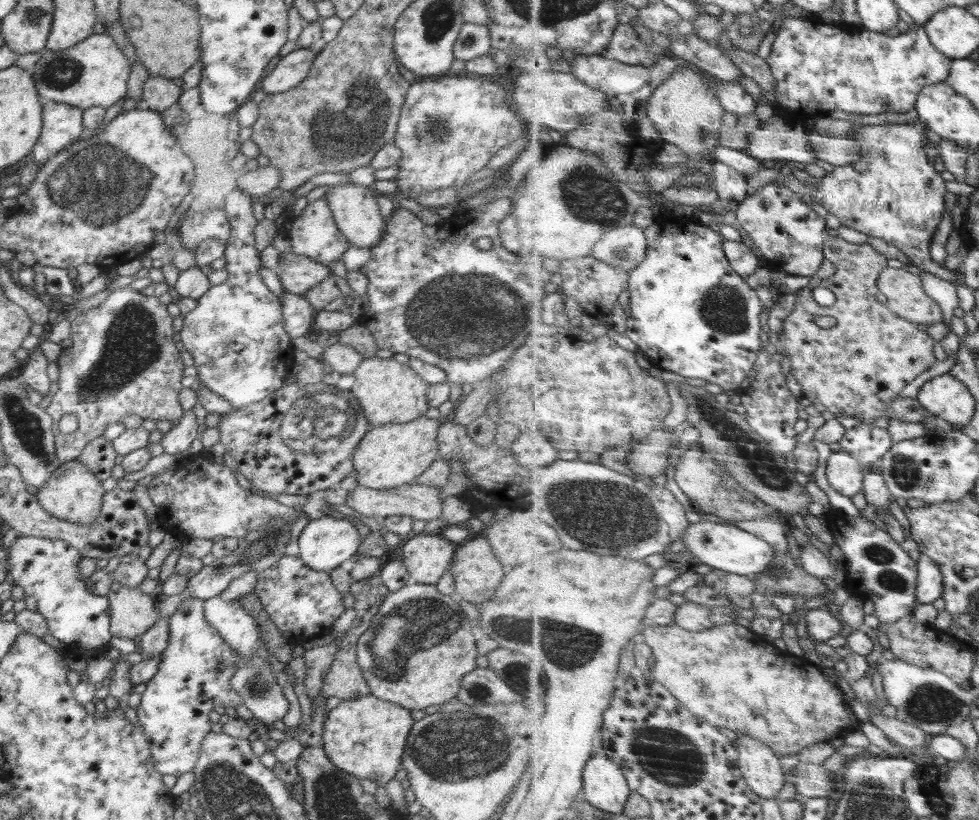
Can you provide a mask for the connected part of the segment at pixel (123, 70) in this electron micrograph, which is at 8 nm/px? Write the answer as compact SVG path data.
M107 32L92 33L66 50L54 52L44 48L39 53L40 59L27 71L32 75L42 100L70 104L84 110L91 106L108 109L121 98L126 98L131 66Z

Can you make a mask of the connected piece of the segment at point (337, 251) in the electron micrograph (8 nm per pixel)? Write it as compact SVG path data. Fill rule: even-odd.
M326 196L308 204L302 214L292 216L290 234L294 254L325 264L340 260L351 242L334 223Z

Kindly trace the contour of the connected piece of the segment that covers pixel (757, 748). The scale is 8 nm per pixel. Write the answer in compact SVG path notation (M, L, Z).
M752 735L739 736L736 748L740 751L740 765L743 768L744 775L747 778L748 784L757 792L760 793L765 799L778 798L780 790L788 784L786 775L784 775L784 768L780 762L779 754L764 741L758 740Z

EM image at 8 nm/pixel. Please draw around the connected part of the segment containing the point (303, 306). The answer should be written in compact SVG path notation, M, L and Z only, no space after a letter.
M284 291L282 296L284 330L291 339L305 336L314 320L314 307L302 295Z

